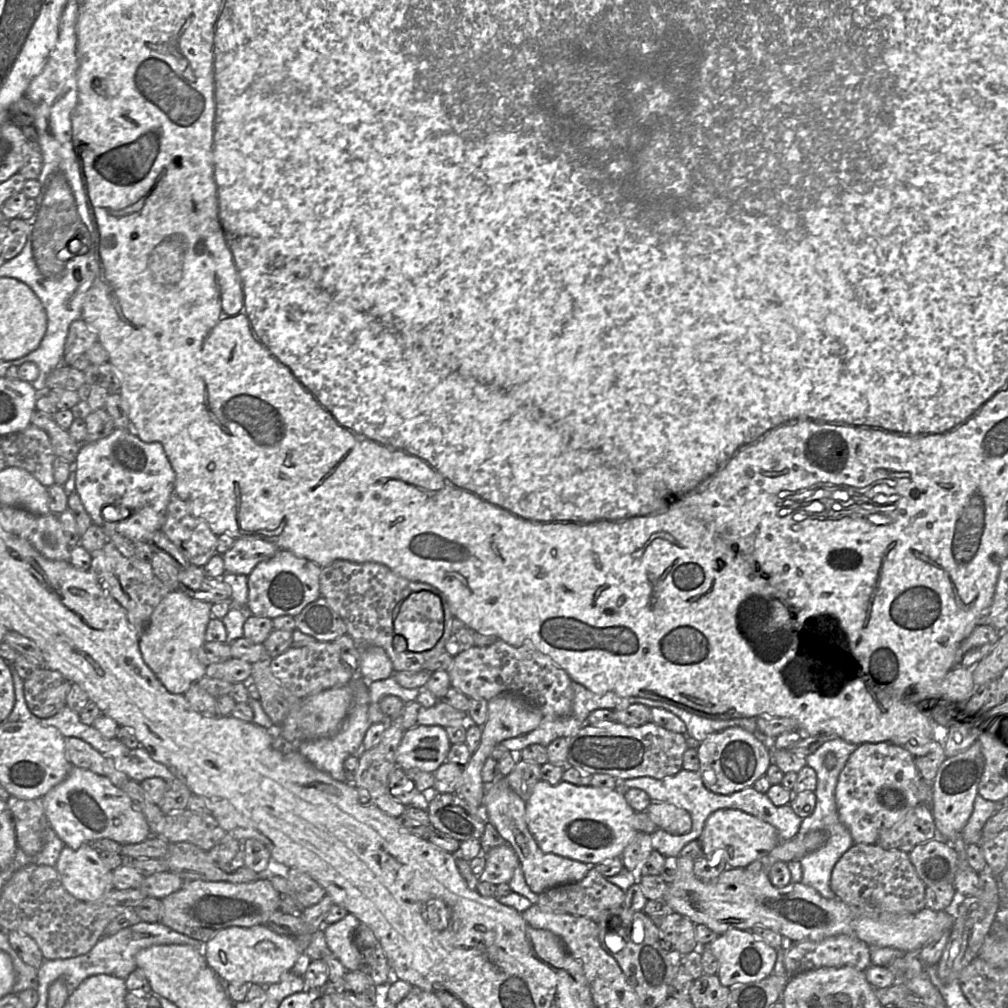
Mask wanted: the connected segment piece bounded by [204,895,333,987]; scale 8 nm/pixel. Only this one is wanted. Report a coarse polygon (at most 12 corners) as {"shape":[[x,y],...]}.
{"shape":[[325,895],[295,936],[228,927],[204,944],[225,983],[268,986],[292,971],[324,927]]}

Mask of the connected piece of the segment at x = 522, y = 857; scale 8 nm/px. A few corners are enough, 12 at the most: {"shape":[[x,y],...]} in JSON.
{"shape":[[499,778],[483,817],[516,852],[529,888],[581,880],[591,866],[544,853],[525,802]]}

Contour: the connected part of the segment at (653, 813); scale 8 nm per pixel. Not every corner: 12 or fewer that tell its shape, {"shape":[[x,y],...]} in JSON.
{"shape":[[651,802],[645,811],[659,829],[673,835],[692,828],[689,812]]}

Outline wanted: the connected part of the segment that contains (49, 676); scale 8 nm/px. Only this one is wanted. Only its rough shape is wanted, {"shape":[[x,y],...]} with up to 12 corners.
{"shape":[[37,668],[24,680],[29,710],[39,718],[66,706],[71,684]]}

